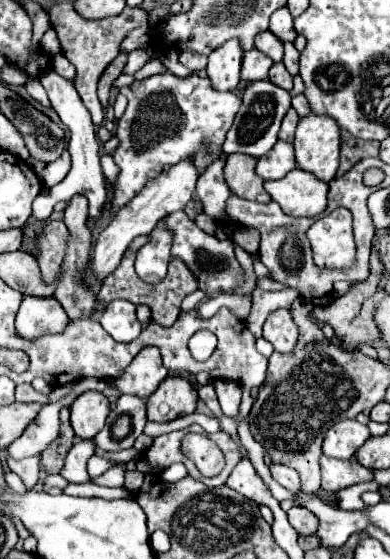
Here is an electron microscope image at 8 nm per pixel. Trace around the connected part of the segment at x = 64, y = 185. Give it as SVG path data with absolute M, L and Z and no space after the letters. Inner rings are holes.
M55 70L43 72L41 74L41 84L47 90L51 106L59 114L61 122L69 128L69 146L67 146L67 150L71 154L73 166L71 166L69 174L65 176L65 180L51 188L49 196L39 194L35 198L35 202L33 202L33 216L39 218L39 220L45 220L47 218L47 202L59 202L59 200L67 200L67 198L71 198L75 194L83 194L89 200L89 214L91 214L91 218L97 218L101 214L101 206L103 206L105 196L107 196L107 182L105 182L105 176L103 176L101 166L99 166L99 140L95 136L95 126L91 122L91 114L87 112L85 104L79 100L79 94L75 92L73 82L69 82L67 78L59 76Z

